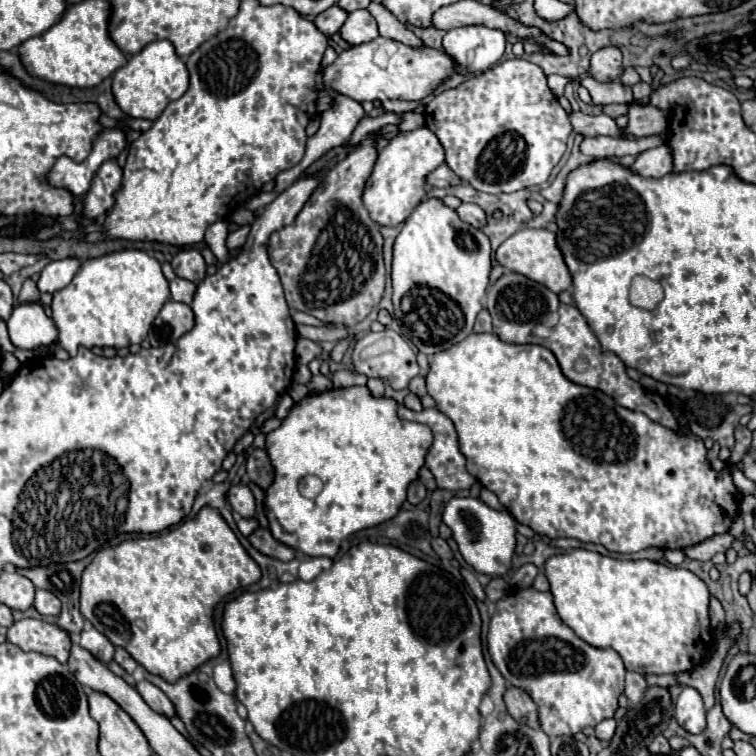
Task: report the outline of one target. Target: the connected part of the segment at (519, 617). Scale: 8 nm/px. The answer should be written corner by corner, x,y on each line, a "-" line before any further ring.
523,588
499,600
495,604
495,612
489,624
487,650
497,670
503,674
503,678
509,684
525,690
533,698
533,702
539,708
541,728
549,736
551,734
573,736
581,732
585,726
597,726
601,720
613,718
617,710
617,698
623,694
623,680
625,680
623,660
615,650
595,648
585,640
577,638
573,630
567,624
563,624
563,620
557,616
551,592

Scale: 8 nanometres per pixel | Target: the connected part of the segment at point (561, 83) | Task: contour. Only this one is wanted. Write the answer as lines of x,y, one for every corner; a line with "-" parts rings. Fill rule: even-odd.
551,74
551,76
549,76
549,88
551,88
551,92
553,92
555,96
563,96
563,88
565,88
567,82
569,82
569,80
563,78
563,76
559,76
559,74

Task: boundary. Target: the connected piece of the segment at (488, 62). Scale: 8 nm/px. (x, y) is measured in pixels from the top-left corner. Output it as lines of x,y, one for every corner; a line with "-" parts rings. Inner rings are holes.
487,26
453,28
443,38
443,50
457,62
457,72
487,70
501,60
505,52
505,34

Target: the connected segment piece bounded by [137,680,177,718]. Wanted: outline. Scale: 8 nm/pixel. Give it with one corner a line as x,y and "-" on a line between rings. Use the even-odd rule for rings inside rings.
143,680
143,682
137,684
137,692
141,694
141,698
143,698
155,712
159,712
159,714
163,714
163,716
167,716
167,718
177,716
173,702
171,702
157,686
153,686
153,684
149,684
149,682

